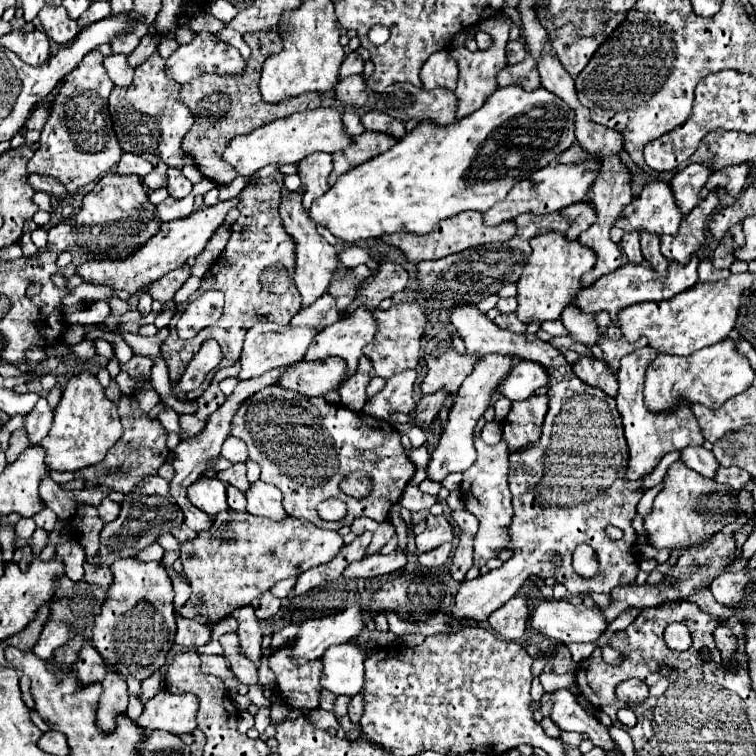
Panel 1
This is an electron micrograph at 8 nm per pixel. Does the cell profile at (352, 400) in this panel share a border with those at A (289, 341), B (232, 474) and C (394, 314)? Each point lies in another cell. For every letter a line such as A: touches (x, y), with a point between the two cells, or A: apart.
A: apart
B: apart
C: touches (371, 363)

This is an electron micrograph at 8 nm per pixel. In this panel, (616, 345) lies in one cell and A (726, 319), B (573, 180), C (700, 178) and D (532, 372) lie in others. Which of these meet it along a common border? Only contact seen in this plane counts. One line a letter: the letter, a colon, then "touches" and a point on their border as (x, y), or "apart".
A: touches (635, 340)
B: apart
C: apart
D: apart

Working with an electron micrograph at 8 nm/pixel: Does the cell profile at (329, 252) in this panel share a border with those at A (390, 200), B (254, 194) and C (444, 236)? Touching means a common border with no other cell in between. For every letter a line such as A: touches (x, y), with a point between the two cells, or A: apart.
A: touches (311, 218)
B: touches (294, 249)
C: apart

